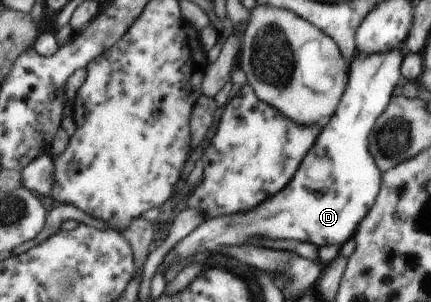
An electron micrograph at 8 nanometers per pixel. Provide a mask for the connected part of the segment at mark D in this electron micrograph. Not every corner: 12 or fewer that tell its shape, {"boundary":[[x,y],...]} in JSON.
{"boundary":[[401,51],[358,55],[287,191],[204,220],[158,268],[251,237],[341,245],[379,189],[367,135]]}

